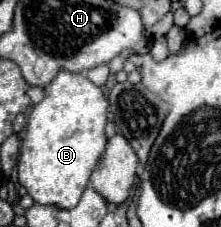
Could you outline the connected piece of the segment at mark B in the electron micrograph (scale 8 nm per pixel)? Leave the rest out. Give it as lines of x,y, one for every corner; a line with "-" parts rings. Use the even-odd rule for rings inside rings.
61,71
47,85
45,99
31,107
17,163
19,183
35,203
53,205
57,209
73,209
79,203
105,151
108,107
103,91
83,75

